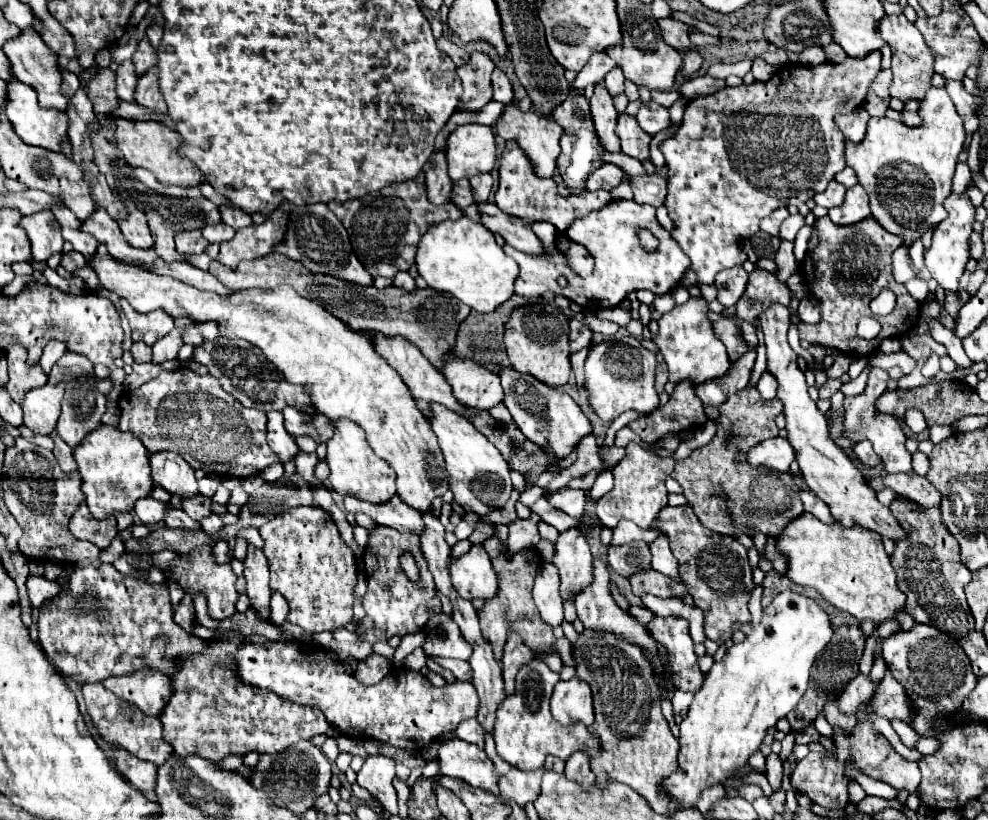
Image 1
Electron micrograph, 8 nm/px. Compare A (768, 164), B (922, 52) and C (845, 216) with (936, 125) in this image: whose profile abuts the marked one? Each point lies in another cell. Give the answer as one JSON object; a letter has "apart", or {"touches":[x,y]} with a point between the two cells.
{"A":{"touches":[843,153]},"B":{"touches":[926,93]},"C":{"touches":[867,195]}}

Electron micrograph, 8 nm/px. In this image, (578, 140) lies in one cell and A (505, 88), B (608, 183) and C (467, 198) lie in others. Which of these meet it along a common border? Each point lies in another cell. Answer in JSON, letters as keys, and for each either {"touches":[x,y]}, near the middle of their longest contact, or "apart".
{"A":"apart","B":{"touches":[591,173]},"C":"apart"}

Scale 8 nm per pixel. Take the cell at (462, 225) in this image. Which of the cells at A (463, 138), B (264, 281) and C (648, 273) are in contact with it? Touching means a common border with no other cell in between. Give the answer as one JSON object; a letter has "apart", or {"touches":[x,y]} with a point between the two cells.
{"A":"apart","B":{"touches":[451,295]},"C":{"touches":[513,284]}}

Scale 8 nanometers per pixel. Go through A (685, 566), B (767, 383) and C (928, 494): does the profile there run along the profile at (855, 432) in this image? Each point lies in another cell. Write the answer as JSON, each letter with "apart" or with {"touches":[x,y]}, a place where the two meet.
{"A":"apart","B":"apart","C":{"touches":[896,473]}}

